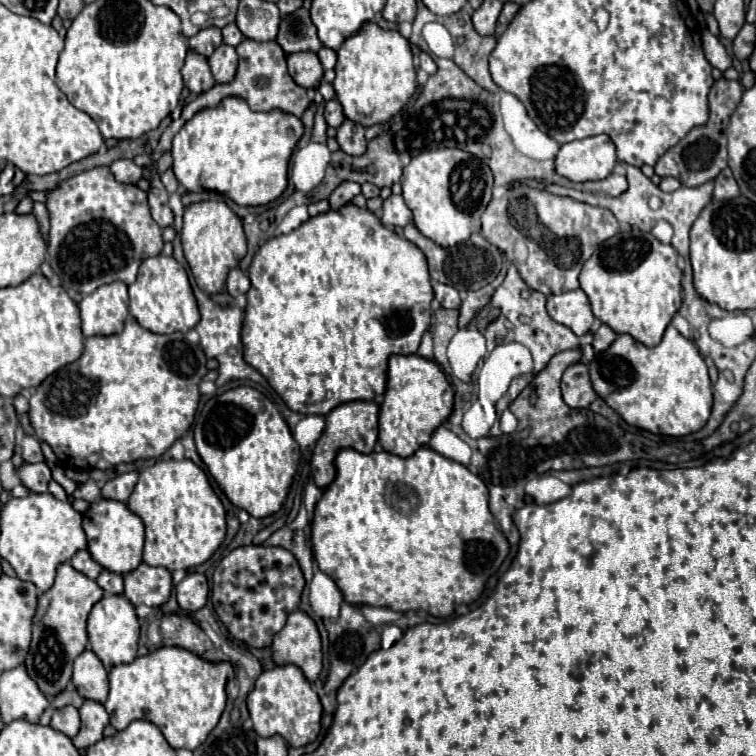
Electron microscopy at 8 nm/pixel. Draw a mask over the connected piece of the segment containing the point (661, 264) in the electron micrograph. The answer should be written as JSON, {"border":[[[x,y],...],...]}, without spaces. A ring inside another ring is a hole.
{"border":[[[619,232],[617,236],[603,242],[603,246],[599,246],[595,254],[583,264],[579,282],[581,290],[591,302],[595,318],[611,326],[611,330],[615,330],[617,334],[631,334],[645,346],[657,346],[661,342],[665,328],[681,306],[681,270],[677,268],[677,252],[671,244],[659,242],[649,232]]]}

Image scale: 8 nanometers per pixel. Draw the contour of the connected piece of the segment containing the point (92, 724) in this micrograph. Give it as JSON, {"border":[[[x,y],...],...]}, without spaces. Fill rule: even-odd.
{"border":[[[91,700],[83,702],[83,706],[79,708],[79,714],[81,714],[81,730],[73,738],[73,744],[75,748],[81,750],[81,748],[93,746],[103,738],[103,730],[109,724],[109,714],[105,712],[103,704],[91,702]]]}

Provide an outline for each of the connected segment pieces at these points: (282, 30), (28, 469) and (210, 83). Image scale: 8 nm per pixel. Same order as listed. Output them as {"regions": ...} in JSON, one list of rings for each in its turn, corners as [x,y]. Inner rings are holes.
{"regions":[[[[299,8],[295,14],[289,14],[289,16],[281,18],[277,44],[283,48],[285,54],[317,52],[321,48],[321,42],[315,34],[315,26],[313,26],[313,22],[309,18],[309,12],[305,8]],[[291,32],[293,32],[295,40],[289,38]]],[[[45,462],[41,464],[23,464],[19,470],[21,482],[31,492],[47,492],[47,484],[51,482],[51,470]]],[[[187,52],[181,74],[183,74],[183,82],[191,94],[203,94],[215,86],[207,60],[195,52]]]]}

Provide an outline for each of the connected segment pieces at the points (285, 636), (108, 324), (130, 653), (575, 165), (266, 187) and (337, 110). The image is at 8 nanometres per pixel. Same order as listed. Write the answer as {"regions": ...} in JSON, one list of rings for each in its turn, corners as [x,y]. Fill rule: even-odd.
{"regions":[[[[301,610],[289,614],[287,624],[275,634],[271,650],[275,666],[295,664],[303,670],[309,682],[313,682],[321,672],[321,636],[315,622]]],[[[111,282],[99,286],[93,294],[83,296],[79,302],[83,336],[111,336],[121,334],[129,314],[127,284]]],[[[103,596],[91,610],[87,622],[89,646],[103,662],[107,670],[119,664],[129,664],[137,658],[137,640],[139,640],[139,622],[135,608],[127,602],[125,596]]],[[[605,134],[563,144],[555,156],[555,172],[571,182],[603,180],[615,164],[615,144]]],[[[225,98],[217,108],[197,112],[173,138],[173,172],[187,192],[213,190],[221,192],[239,206],[263,206],[273,202],[287,188],[287,166],[297,140],[303,134],[303,124],[281,110],[255,112],[241,98]]],[[[333,98],[333,100],[329,100],[329,102],[325,104],[325,120],[327,120],[327,124],[333,126],[333,128],[339,128],[339,126],[343,124],[345,114],[343,114],[343,110],[341,110],[339,100]]]]}

